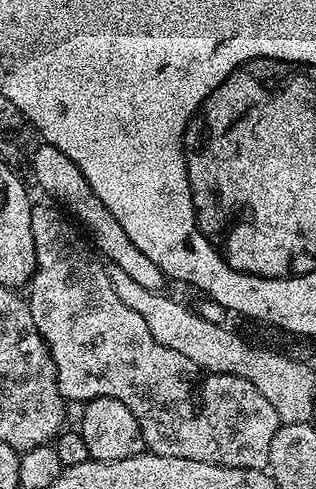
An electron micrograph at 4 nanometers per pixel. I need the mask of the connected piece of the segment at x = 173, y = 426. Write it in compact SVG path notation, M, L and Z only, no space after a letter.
M34 204L30 211L37 269L27 285L27 300L31 319L35 319L35 327L39 327L39 335L53 356L59 391L66 402L84 403L110 396L119 399L119 403L127 403L127 411L131 411L139 423L145 449L155 455L195 459L195 463L211 463L232 469L264 470L269 464L271 439L279 422L275 407L267 403L263 391L235 375L203 375L187 355L163 347L163 343L151 335L147 323L143 323L143 315L131 311L131 307L115 295L106 262L90 248L81 233L76 233L74 222L60 208L46 204Z

